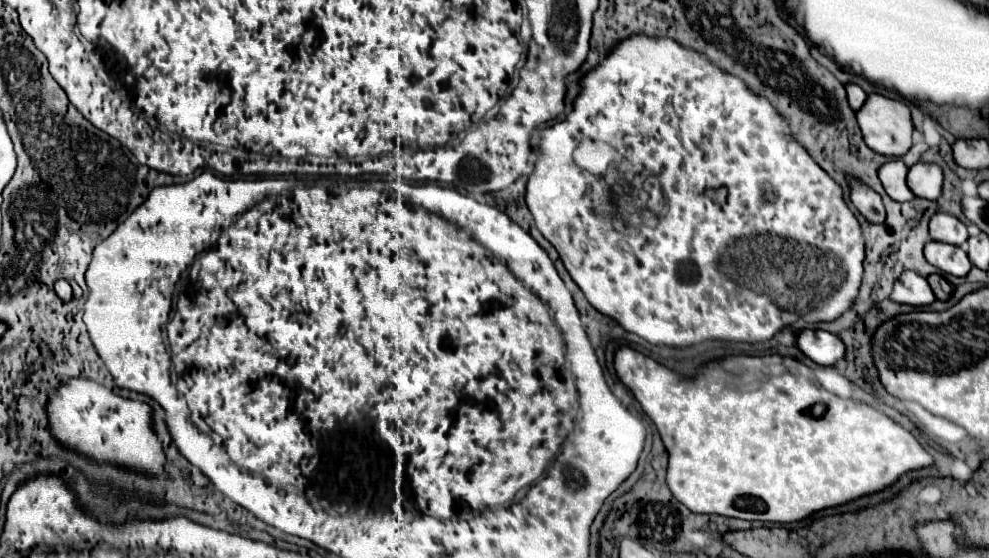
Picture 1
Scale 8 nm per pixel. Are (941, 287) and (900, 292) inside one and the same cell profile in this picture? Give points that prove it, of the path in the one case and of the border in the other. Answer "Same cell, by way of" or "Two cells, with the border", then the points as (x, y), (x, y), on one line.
Two cells, with the border (926, 277), (927, 282), (929, 282), (929, 286), (931, 286), (933, 292), (935, 293), (936, 301)

